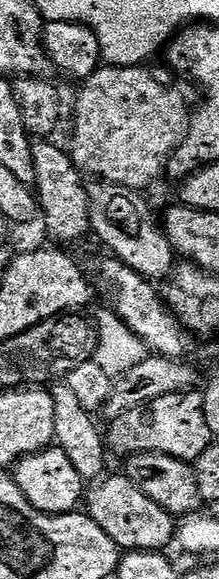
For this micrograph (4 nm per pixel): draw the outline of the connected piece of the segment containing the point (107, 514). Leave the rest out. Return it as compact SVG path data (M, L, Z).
M106 475L89 490L84 501L85 512L97 523L100 531L116 543L119 550L136 553L152 553L165 550L165 545L175 540L176 518L160 503L152 503L136 483L132 483L125 475L110 477Z

